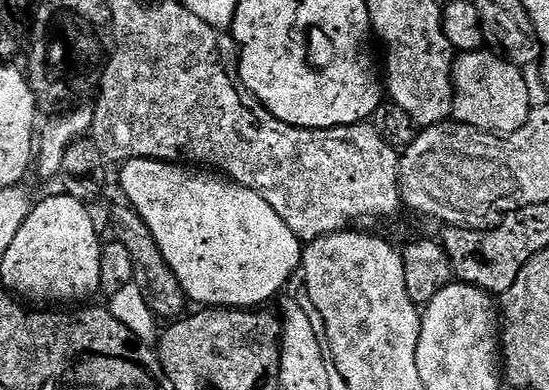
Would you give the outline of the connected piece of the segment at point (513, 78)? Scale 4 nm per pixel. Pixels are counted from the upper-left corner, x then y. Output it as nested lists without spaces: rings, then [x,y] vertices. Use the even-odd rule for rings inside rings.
[[[491,49],[462,52],[455,60],[455,93],[452,118],[479,131],[512,135],[531,118],[529,90],[524,72]]]

